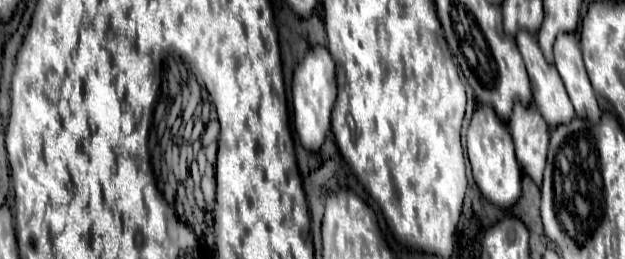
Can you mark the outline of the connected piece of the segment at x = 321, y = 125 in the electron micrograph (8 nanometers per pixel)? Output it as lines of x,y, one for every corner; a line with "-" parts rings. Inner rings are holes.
322,45
312,47
304,61
294,69
292,83
292,105
294,105
294,129
306,149
320,149
326,135
330,133
330,115
336,101
336,61
330,51

